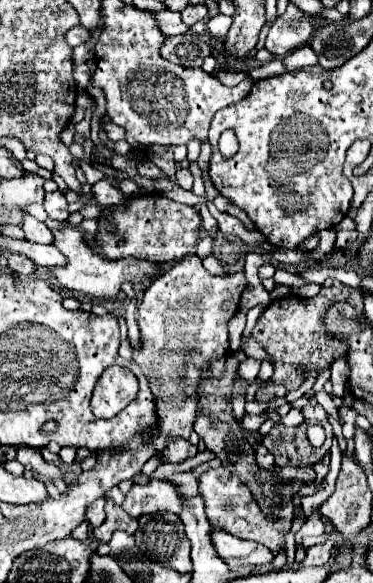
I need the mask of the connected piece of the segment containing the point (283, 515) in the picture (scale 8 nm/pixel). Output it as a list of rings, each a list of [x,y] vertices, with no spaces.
[[[215,468],[215,470],[207,470],[201,474],[199,478],[199,490],[201,490],[201,498],[207,506],[207,518],[211,522],[213,528],[221,528],[237,538],[243,538],[243,540],[255,540],[263,546],[267,546],[271,552],[279,552],[279,548],[285,548],[285,542],[283,542],[283,536],[289,532],[291,528],[291,518],[293,518],[293,494],[299,492],[301,488],[301,480],[293,480],[291,484],[283,486],[281,488],[281,498],[283,498],[283,508],[277,516],[267,516],[259,510],[255,498],[251,496],[249,488],[233,474],[229,472],[227,468]]]

